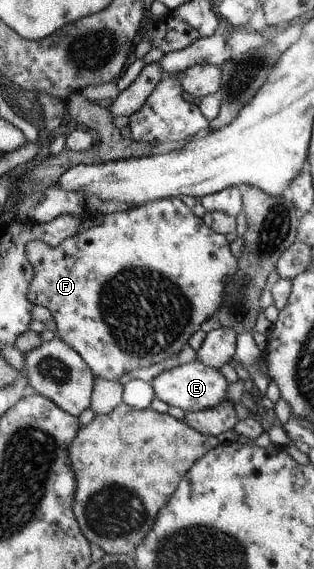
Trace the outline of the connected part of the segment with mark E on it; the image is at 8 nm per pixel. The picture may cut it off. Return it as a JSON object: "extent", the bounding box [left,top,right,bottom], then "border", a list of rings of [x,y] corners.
{"extent":[150,360,231,413],"border":[[[198,360],[159,373],[150,382],[150,385],[153,387],[157,399],[168,406],[178,407],[185,413],[213,409],[223,401],[230,401],[227,392],[231,383],[227,383],[227,379],[221,375],[219,369],[205,366],[203,362]]]}

